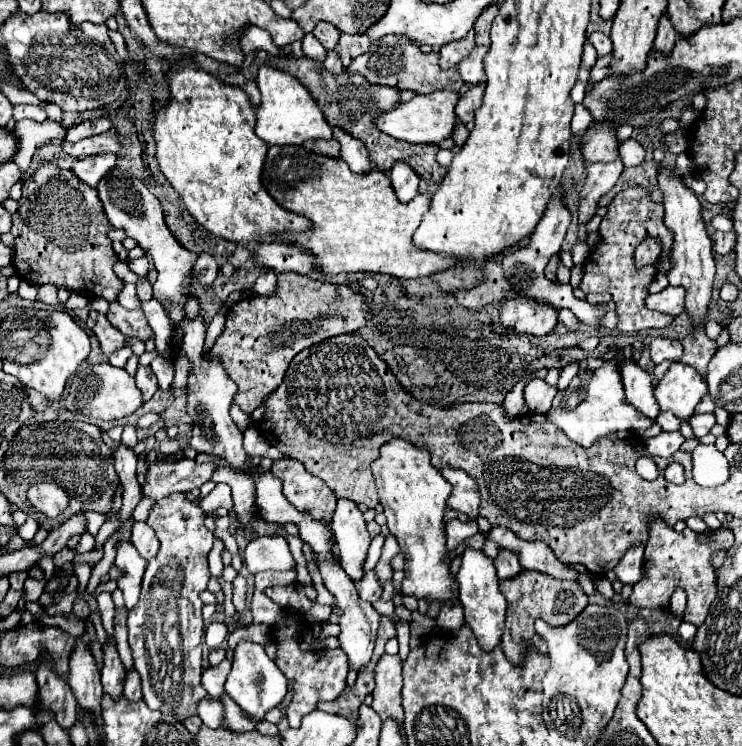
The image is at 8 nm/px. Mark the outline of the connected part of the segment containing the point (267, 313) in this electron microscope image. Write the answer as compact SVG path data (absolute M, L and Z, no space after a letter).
M282 272L278 274L276 292L272 296L246 296L230 306L226 316L224 332L216 338L216 348L222 352L222 362L226 364L228 376L238 384L238 396L234 398L240 409L250 415L260 406L264 396L274 392L284 378L284 372L290 364L290 360L302 352L304 348L318 344L326 338L338 336L338 334L352 334L366 326L366 298L360 294L360 290L352 288L350 284L332 284L322 280L312 280L302 274Z

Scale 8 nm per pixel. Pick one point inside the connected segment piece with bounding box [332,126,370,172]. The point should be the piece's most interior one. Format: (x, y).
(354, 153)

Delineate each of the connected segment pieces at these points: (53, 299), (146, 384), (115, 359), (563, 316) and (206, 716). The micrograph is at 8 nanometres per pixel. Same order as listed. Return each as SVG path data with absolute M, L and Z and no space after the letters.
M44 284L38 287L37 299L53 306L63 306L57 298L58 287L54 284Z
M138 366L138 372L136 372L134 378L136 378L138 388L142 390L144 400L148 402L154 396L154 392L158 390L158 382L156 382L156 376L154 376L152 368L150 366Z
M118 348L118 350L114 350L112 354L110 354L110 358L108 358L108 362L112 362L114 366L122 366L124 368L124 364L126 364L126 360L130 358L130 354L132 354L132 350L130 348Z
M563 308L558 311L558 320L569 327L571 330L577 330L579 325L579 320L571 312L570 309Z
M200 700L198 702L198 716L202 718L202 722L212 729L218 729L224 722L224 706L220 700Z

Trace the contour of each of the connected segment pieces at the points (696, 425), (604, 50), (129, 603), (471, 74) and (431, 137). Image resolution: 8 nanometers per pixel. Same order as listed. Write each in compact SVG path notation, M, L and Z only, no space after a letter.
M694 414L690 418L690 426L692 426L692 430L694 430L694 434L698 438L706 436L712 430L714 424L716 424L716 416L714 414Z
M592 32L588 36L588 42L596 48L598 56L606 56L606 54L612 52L612 40L606 34L602 34L602 32Z
M120 540L116 548L116 568L120 570L118 578L118 588L124 592L124 602L126 608L134 608L140 596L140 586L142 586L142 576L146 568L146 560L138 554L134 544L130 540Z
M476 46L476 48L472 50L472 54L458 64L458 72L460 72L460 76L462 76L464 82L468 82L468 84L478 84L478 82L484 80L482 60L484 60L484 56L486 56L488 50L490 50L488 46Z
M442 90L434 94L418 94L410 102L396 102L392 110L378 112L374 118L374 126L398 140L438 144L440 140L448 138L454 130L454 124L456 124L454 106L458 98L460 98L458 92L450 92L450 90Z

